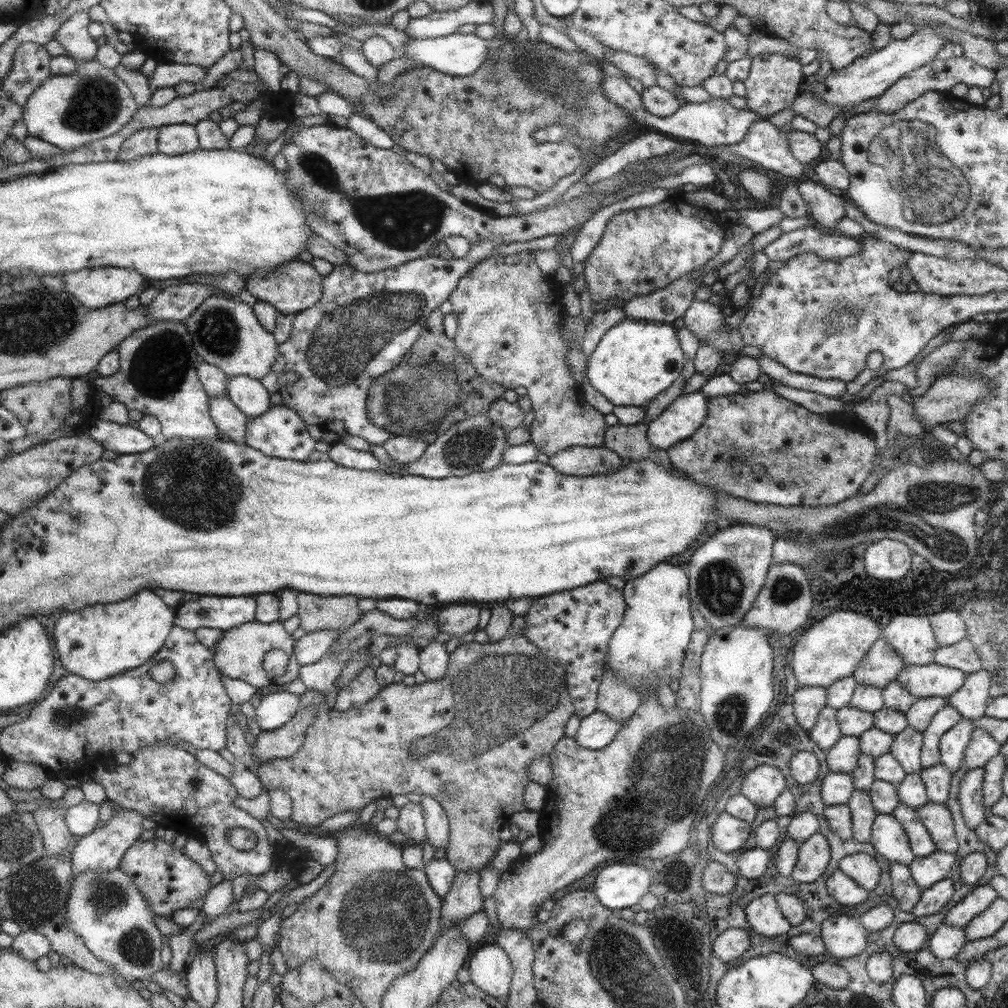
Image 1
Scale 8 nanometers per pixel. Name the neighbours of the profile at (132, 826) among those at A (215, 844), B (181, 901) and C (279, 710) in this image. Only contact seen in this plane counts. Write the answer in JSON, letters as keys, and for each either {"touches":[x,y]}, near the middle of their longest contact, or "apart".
{"A":{"touches":[134,811]},"B":{"touches":[127,851]},"C":"apart"}

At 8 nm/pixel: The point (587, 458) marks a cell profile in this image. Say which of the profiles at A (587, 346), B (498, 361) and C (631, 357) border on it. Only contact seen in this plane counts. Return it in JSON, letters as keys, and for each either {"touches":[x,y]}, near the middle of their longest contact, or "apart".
{"A":"apart","B":{"touches":[575,445]},"C":"apart"}

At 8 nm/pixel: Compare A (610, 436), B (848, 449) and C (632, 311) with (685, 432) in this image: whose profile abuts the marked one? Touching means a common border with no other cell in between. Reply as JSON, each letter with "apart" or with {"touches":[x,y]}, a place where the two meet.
{"A":{"touches":[651,443]},"B":{"touches":[689,436]},"C":"apart"}

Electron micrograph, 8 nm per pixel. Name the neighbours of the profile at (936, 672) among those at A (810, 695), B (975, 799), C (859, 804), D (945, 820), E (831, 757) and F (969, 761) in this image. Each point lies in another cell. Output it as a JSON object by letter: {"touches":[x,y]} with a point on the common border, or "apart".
{"A":"apart","B":"apart","C":"apart","D":"apart","E":"apart","F":"apart"}

